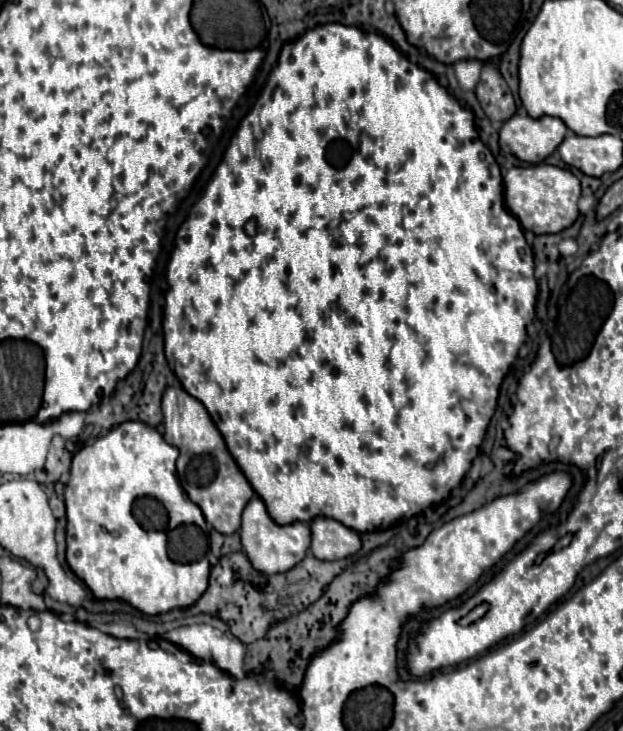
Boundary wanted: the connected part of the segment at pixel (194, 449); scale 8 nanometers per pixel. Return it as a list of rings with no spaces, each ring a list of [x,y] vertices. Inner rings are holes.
[[[169,386],[161,400],[161,410],[165,420],[165,440],[175,444],[181,452],[177,458],[177,474],[183,482],[189,498],[203,510],[207,522],[221,534],[233,534],[239,530],[239,518],[243,506],[253,498],[255,490],[249,486],[243,472],[239,472],[235,460],[225,448],[225,440],[215,428],[205,406],[189,396],[181,386]],[[233,522],[233,530],[231,530]]]

